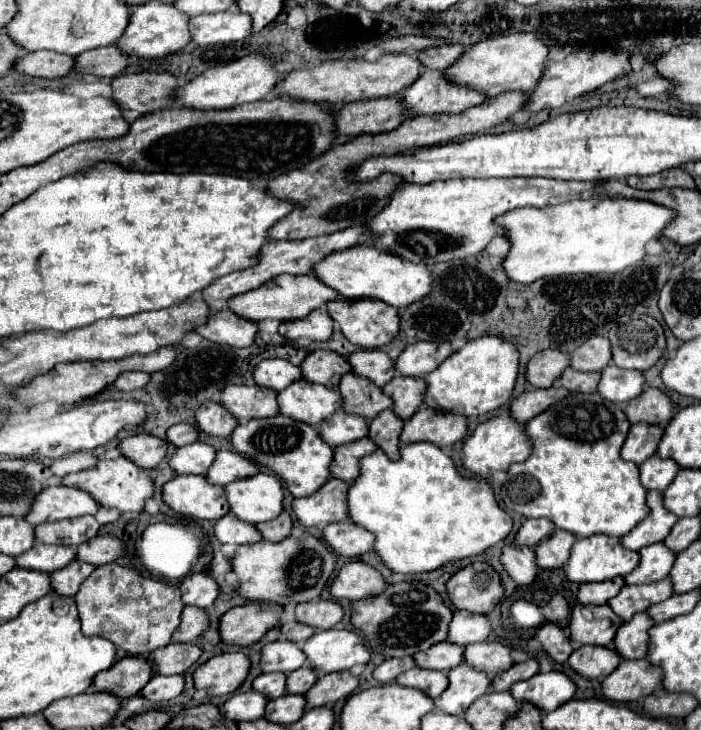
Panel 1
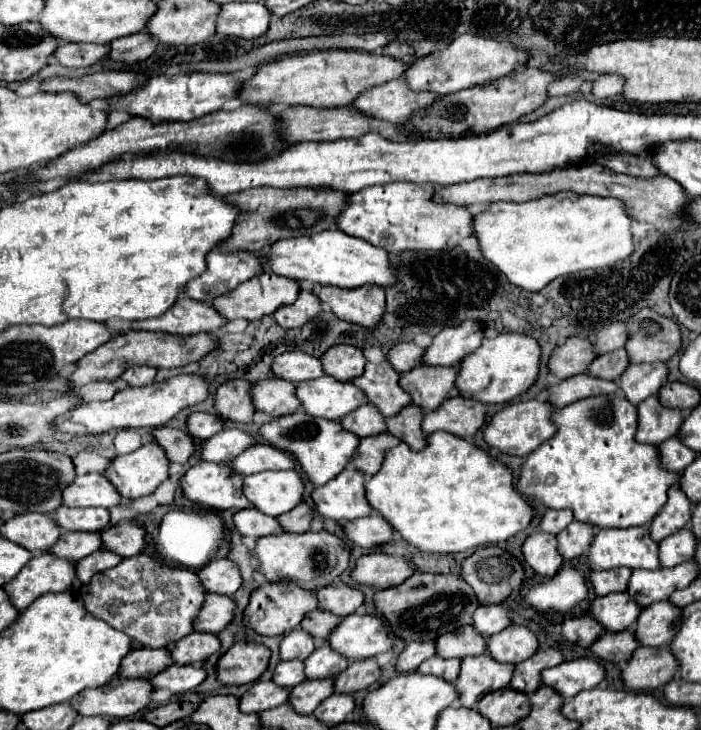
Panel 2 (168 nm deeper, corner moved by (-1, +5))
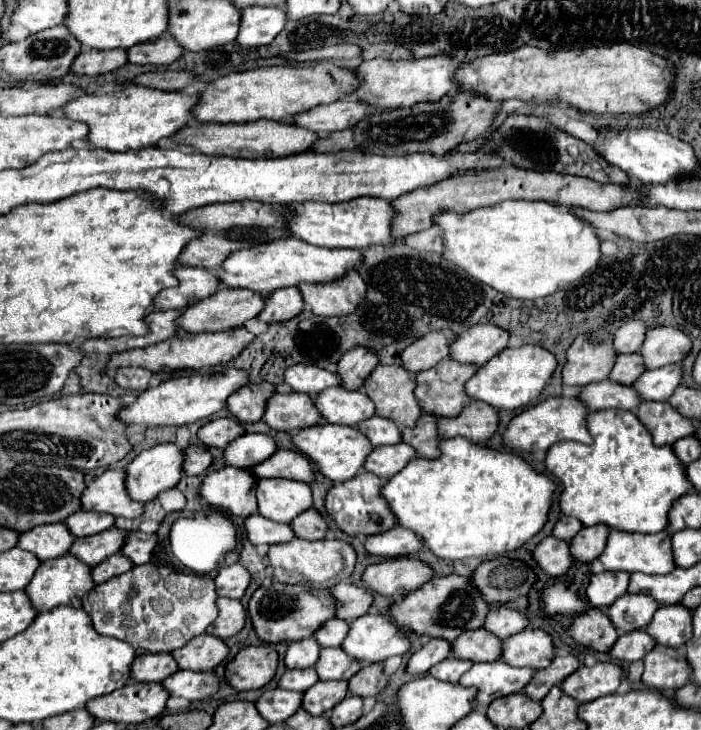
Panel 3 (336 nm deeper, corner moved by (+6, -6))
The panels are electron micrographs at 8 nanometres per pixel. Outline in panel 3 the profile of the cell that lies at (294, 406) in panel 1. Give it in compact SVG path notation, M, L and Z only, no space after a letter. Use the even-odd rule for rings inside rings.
M343 387L323 389L313 397L313 405L333 425L355 425L373 415L373 403L363 391L347 391Z

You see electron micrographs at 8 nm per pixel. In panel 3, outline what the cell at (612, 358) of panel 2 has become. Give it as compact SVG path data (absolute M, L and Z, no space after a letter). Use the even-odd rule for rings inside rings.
M629 353L629 355L619 355L615 359L615 365L609 373L611 381L617 381L621 385L631 385L641 373L645 371L643 361L639 357L639 353Z

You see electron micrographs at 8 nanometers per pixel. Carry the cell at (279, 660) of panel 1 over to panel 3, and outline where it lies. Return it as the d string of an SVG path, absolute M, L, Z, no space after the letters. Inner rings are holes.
M301 639L295 641L287 647L285 651L285 667L287 669L305 669L305 667L313 667L319 659L319 651L321 647L315 643L315 639Z

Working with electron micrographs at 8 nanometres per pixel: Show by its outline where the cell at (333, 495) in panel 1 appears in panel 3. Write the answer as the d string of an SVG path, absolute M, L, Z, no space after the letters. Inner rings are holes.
M361 471L353 479L345 483L337 483L329 489L325 497L325 511L335 521L335 525L353 537L365 537L375 535L381 531L387 531L395 525L395 519L391 519L391 511L387 511L387 503L379 499L379 487L383 485L383 479L377 475L371 475L367 471Z

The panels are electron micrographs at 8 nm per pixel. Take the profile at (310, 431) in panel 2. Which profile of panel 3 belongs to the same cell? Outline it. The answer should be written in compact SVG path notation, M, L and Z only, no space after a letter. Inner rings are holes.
M329 423L299 429L291 435L291 441L295 449L315 465L317 473L321 473L325 479L333 483L343 483L355 477L363 469L365 457L373 451L373 445L369 443L369 439L363 433L355 431L355 427L339 427L339 425L329 425Z

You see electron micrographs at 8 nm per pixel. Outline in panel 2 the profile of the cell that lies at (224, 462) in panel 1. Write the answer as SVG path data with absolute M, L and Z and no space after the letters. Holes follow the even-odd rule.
M256 444L232 460L232 468L244 476L264 470L286 470L294 466L296 460L288 452L280 452L268 444Z

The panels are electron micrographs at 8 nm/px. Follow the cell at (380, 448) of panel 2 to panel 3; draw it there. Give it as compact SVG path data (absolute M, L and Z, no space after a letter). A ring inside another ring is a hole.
M405 443L389 445L389 447L375 447L367 455L363 469L369 473L375 473L383 481L387 481L395 473L399 473L413 457L415 457L415 449L411 445L405 445Z

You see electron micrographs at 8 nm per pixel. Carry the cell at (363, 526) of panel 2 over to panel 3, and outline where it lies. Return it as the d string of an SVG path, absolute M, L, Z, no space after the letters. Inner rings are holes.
M391 527L383 533L365 537L363 547L369 555L391 559L403 557L411 551L419 551L423 549L423 543L419 543L419 537L413 531L403 531L403 527Z

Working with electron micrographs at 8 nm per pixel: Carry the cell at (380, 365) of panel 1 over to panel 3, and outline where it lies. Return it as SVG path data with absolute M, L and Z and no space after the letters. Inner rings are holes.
M435 331L435 335L425 335L423 339L417 339L399 355L403 369L413 375L431 369L435 363L449 355L449 343L453 339L455 333L451 331Z

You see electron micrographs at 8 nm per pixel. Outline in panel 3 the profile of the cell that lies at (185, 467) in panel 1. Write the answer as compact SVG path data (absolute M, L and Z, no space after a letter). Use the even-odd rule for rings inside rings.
M261 433L241 435L223 449L223 461L227 467L249 469L255 463L261 463L263 459L267 459L267 455L273 455L275 451L277 451L275 441L267 435L261 435Z

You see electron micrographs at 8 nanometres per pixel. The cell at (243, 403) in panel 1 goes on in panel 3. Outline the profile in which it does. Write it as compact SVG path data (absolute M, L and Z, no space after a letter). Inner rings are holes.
M273 393L265 405L263 421L275 431L299 431L319 423L319 413L311 407L311 395Z

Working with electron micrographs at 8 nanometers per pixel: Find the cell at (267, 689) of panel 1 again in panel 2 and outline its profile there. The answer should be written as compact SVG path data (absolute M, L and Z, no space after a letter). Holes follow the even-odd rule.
M290 660L290 662L280 662L274 670L274 678L272 678L276 684L282 684L282 686L288 686L288 688L294 688L298 686L300 682L306 680L306 674L304 674L304 662L302 660Z

